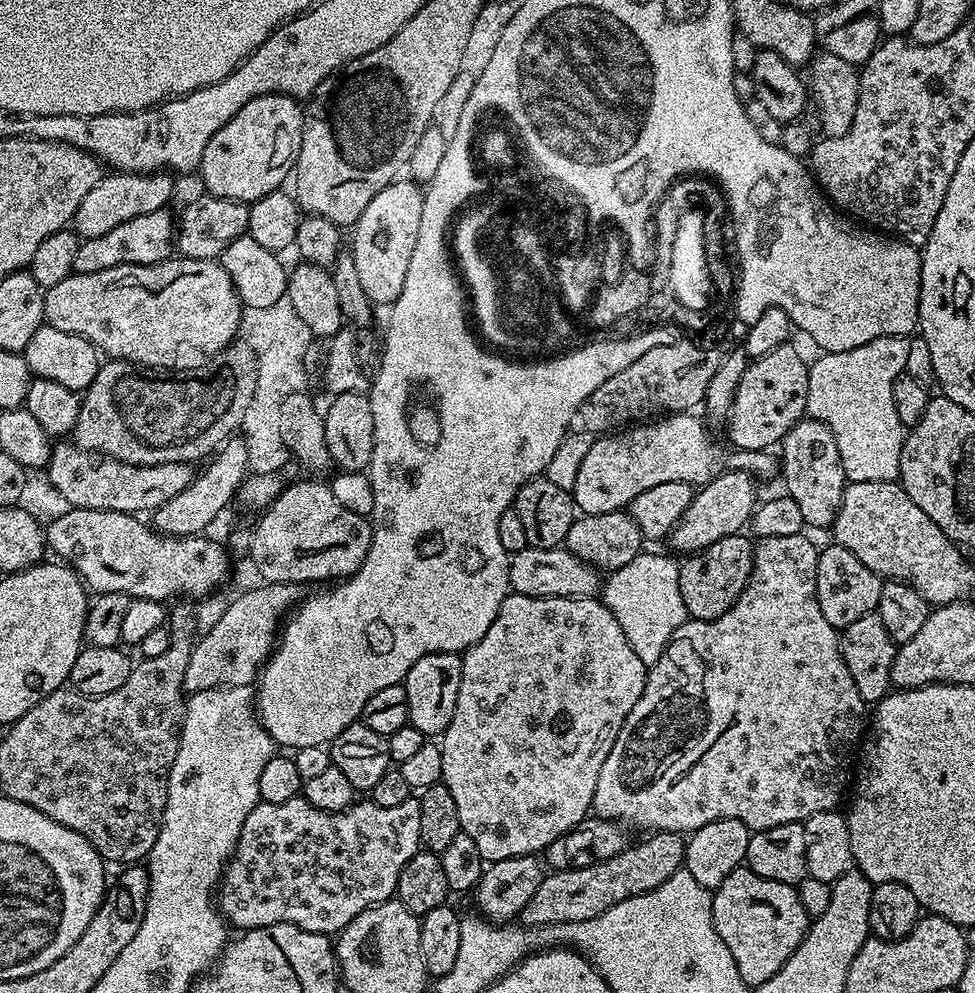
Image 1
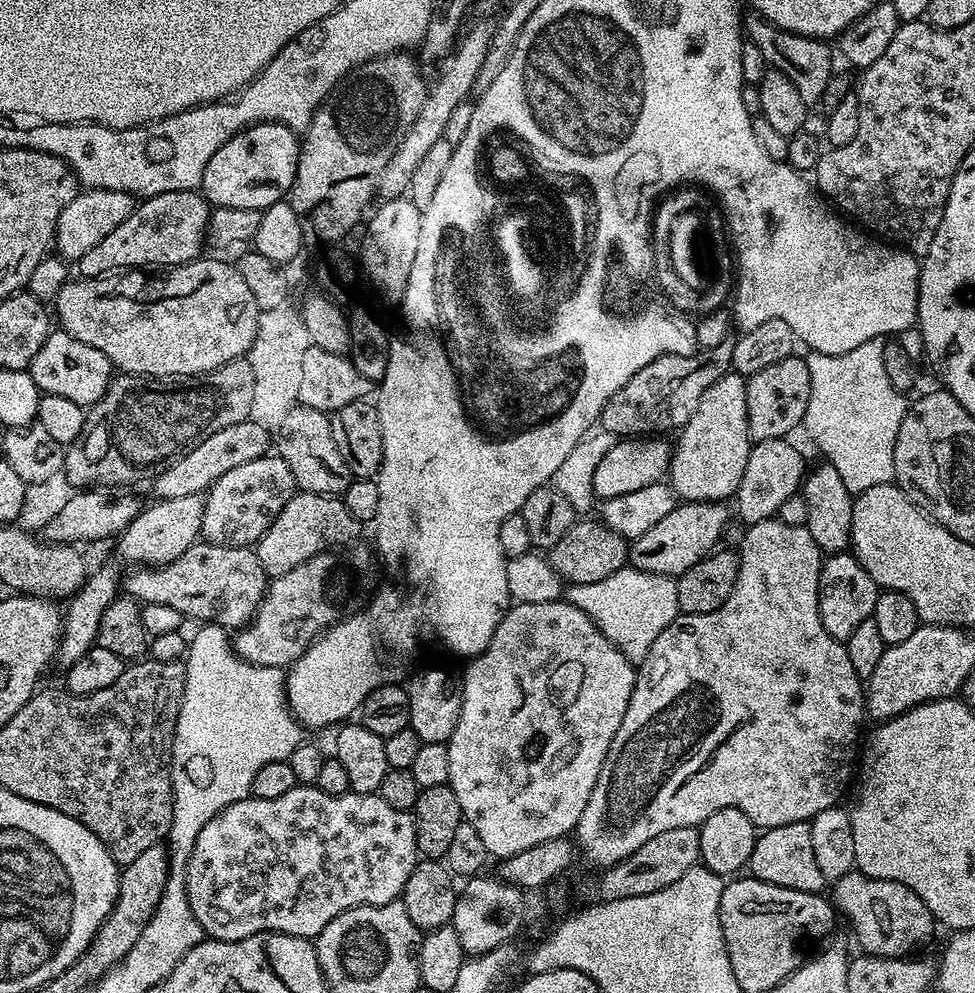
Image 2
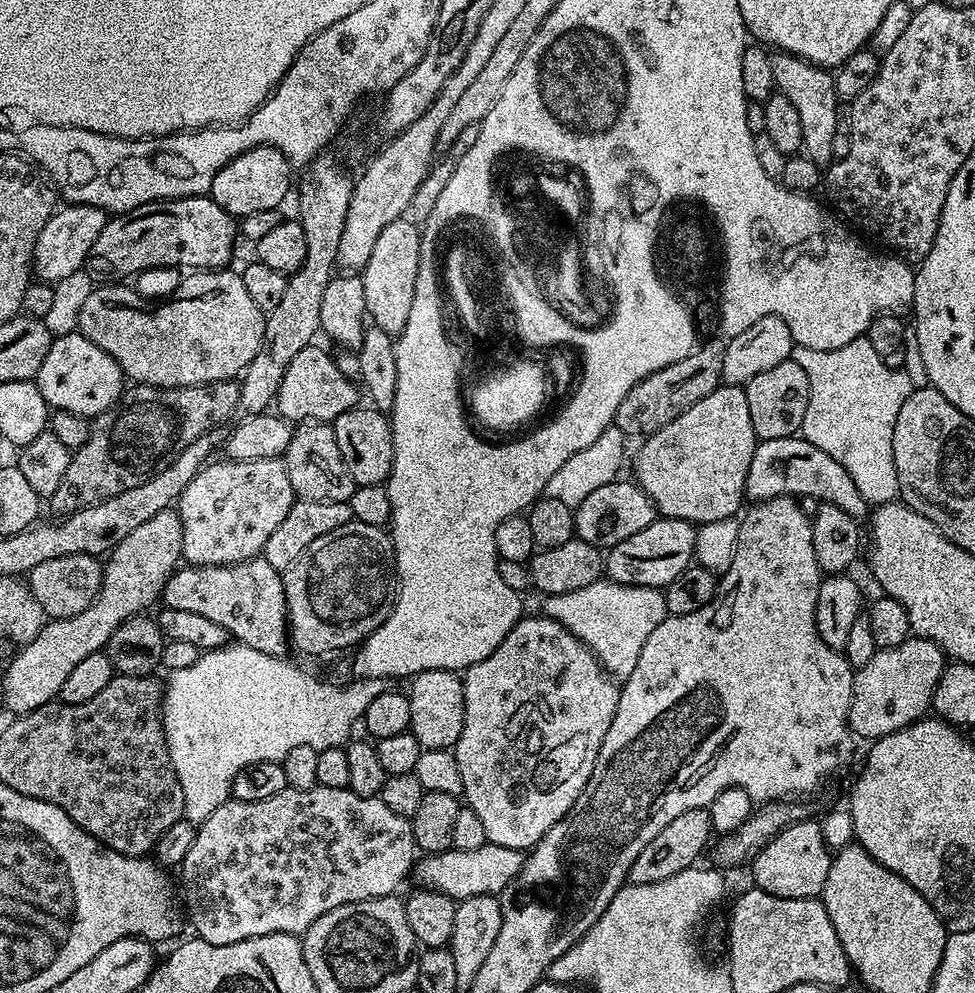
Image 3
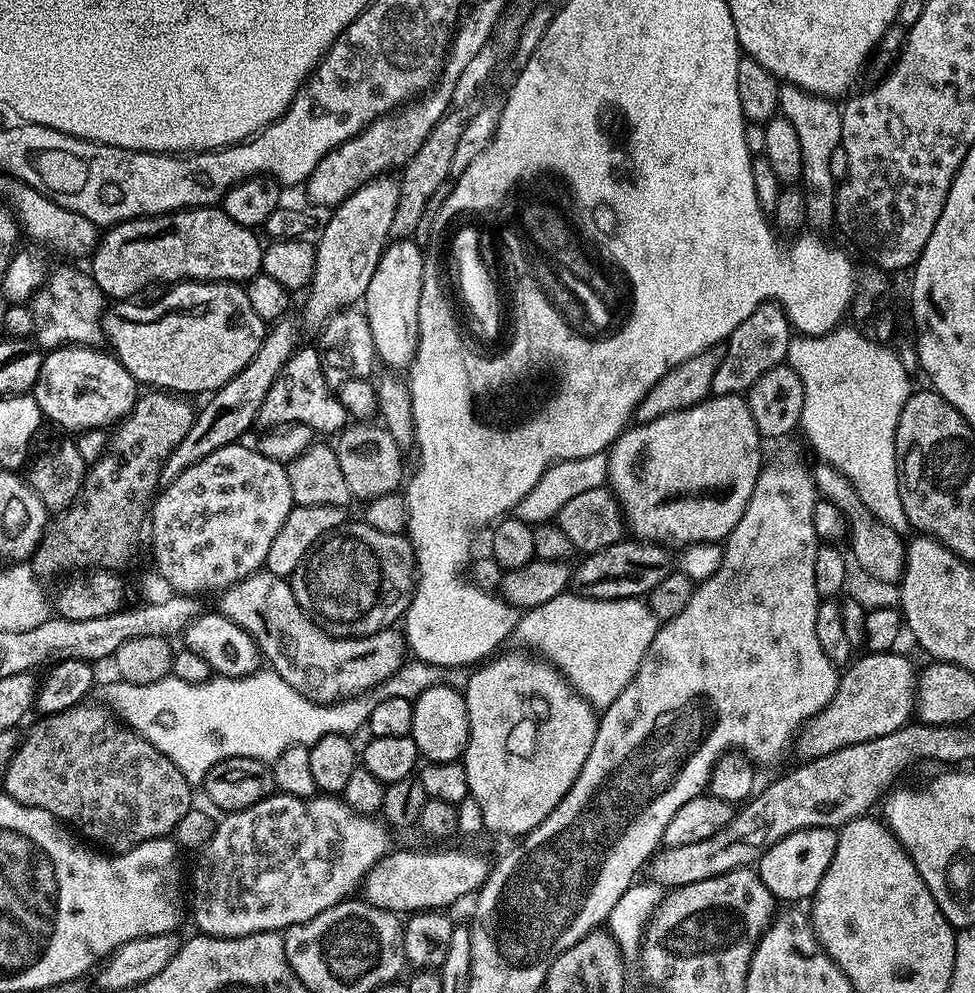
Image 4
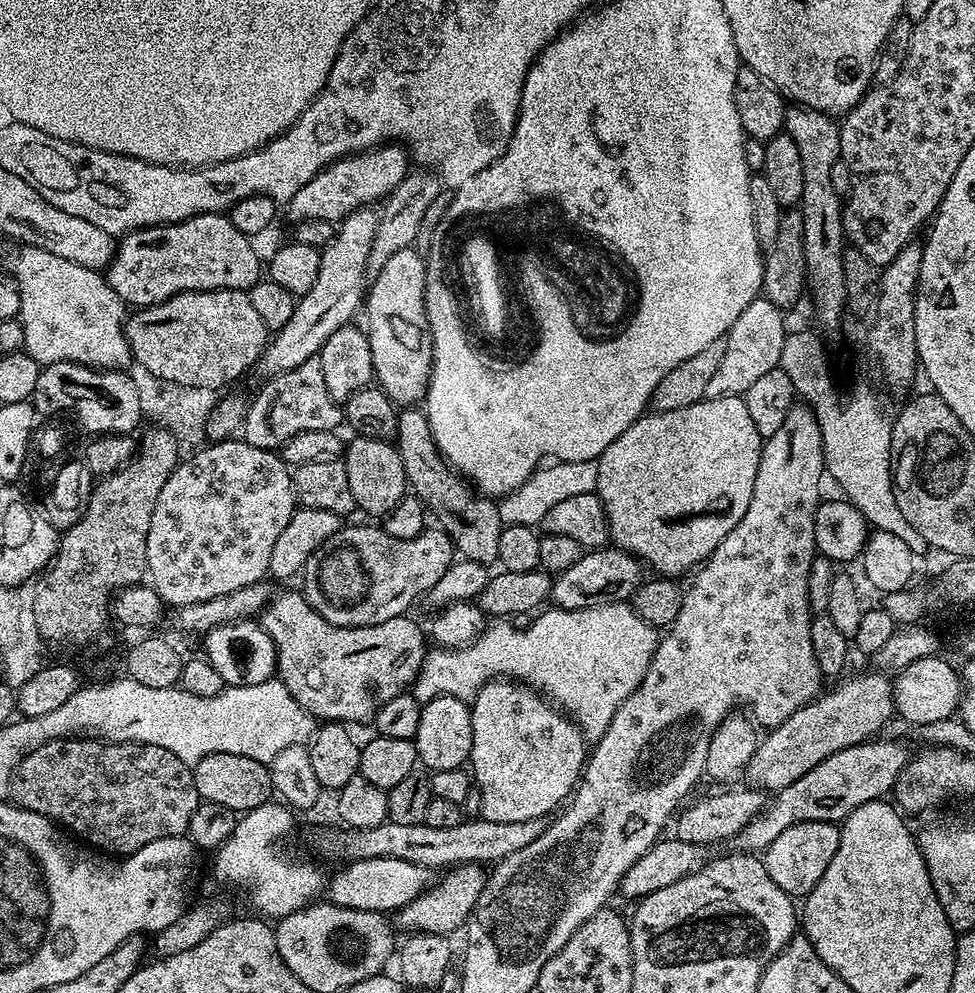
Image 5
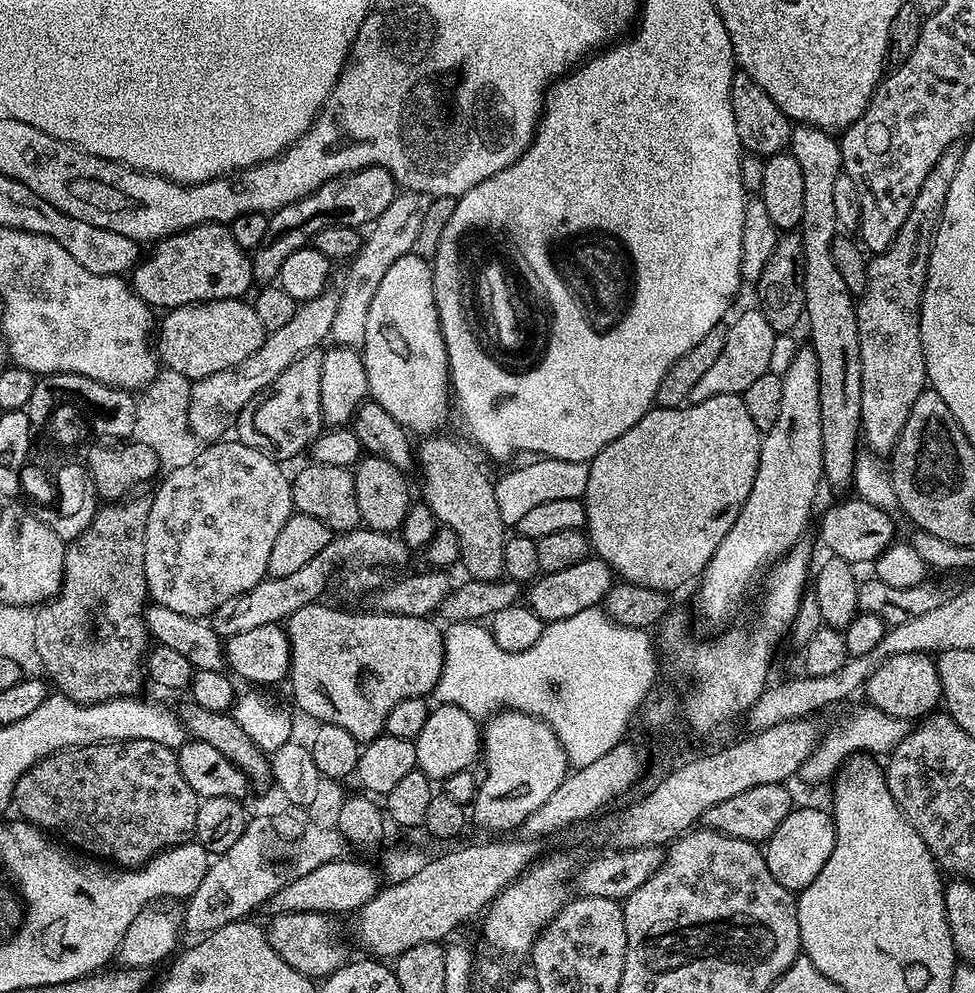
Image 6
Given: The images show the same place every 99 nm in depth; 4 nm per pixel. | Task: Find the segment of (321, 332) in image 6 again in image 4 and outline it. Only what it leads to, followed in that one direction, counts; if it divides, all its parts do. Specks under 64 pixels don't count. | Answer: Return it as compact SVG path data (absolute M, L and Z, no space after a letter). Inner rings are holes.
M390 175L375 176L354 190L350 198L335 205L330 222L319 229L315 241L316 269L306 292L312 299L308 312L317 322L327 320L331 313L345 306L363 301L366 286L370 286L370 278L374 278L374 270L378 270L378 262L390 243L394 210L398 210L400 181Z

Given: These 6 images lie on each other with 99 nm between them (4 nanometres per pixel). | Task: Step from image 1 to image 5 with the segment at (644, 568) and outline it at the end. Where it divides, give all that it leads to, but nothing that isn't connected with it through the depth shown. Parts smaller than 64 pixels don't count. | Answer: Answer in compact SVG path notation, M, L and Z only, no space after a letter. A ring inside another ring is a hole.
M621 602L619 604L599 604L593 608L583 608L582 610L566 610L555 606L549 607L549 612L541 611L533 624L528 624L519 632L516 628L511 628L511 623L496 622L491 626L485 627L475 640L465 643L459 647L436 646L425 655L424 664L420 667L420 672L416 675L416 681L410 685L412 696L421 706L430 703L434 698L439 696L453 696L465 702L471 702L482 690L482 686L486 686L492 680L497 678L511 678L513 681L526 684L530 688L535 688L537 692L543 694L549 701L555 702L561 709L567 710L574 717L575 723L579 724L581 732L584 733L585 741L595 742L602 738L602 734L606 730L606 726L610 726L610 722L614 718L614 714L618 710L618 706L622 706L622 702L626 702L626 698L630 698L630 694L634 694L634 690L638 690L638 686L642 682L642 678L646 674L646 670L650 666L650 662L654 658L654 650L658 643L657 629L645 622L635 610L632 609L631 603Z

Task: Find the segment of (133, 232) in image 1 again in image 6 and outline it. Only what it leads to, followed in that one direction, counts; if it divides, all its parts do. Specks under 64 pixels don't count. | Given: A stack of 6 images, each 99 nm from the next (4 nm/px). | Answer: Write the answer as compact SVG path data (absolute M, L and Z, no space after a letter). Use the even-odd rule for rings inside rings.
M203 224L155 241L153 248L156 249L149 256L147 253L130 273L132 291L137 292L153 310L171 310L187 304L205 304L211 300L239 300L247 297L248 287L253 287L249 253L234 242L234 234L227 224Z

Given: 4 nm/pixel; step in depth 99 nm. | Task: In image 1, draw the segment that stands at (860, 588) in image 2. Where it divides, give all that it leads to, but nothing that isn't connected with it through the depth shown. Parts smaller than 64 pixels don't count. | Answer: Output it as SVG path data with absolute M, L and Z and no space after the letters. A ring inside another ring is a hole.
M835 542L829 548L821 547L818 552L818 570L816 571L816 597L818 606L822 606L822 618L838 630L866 618L866 614L876 611L878 598L882 598L882 586L885 581L870 566L858 562L850 550Z

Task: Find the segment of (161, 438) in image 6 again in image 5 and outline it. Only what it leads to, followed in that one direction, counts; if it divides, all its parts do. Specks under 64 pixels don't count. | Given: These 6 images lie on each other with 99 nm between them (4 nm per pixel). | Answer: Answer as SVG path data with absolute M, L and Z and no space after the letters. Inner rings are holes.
M134 364L128 370L134 386L138 387L138 400L141 415L155 425L167 429L181 446L199 445L204 435L208 416L220 402L219 391L212 387L188 387L169 380L158 378L145 367Z

